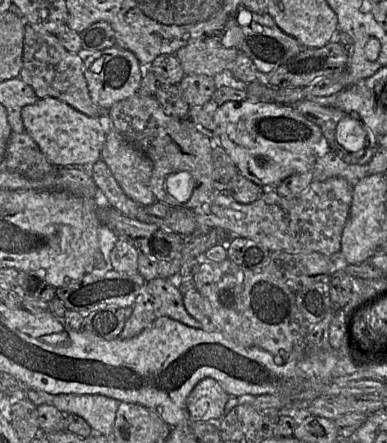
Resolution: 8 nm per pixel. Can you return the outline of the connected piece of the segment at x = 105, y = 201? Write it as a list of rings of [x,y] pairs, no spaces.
[[[101,158],[92,166],[92,177],[99,190],[97,199],[99,207],[113,207],[127,217],[140,220],[140,213],[144,206],[125,194],[110,168]]]

